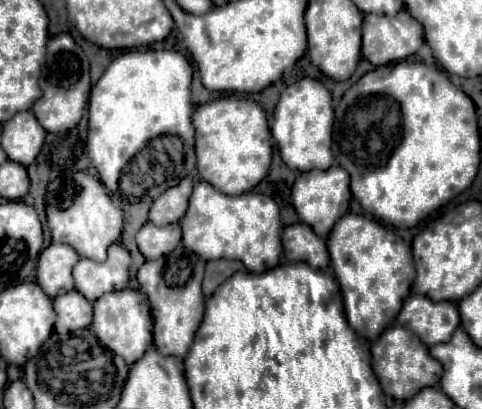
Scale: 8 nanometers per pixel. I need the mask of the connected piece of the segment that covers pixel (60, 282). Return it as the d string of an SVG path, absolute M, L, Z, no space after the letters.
M50 245L38 259L38 285L46 295L58 297L74 289L72 267L78 263L78 253L66 245Z

